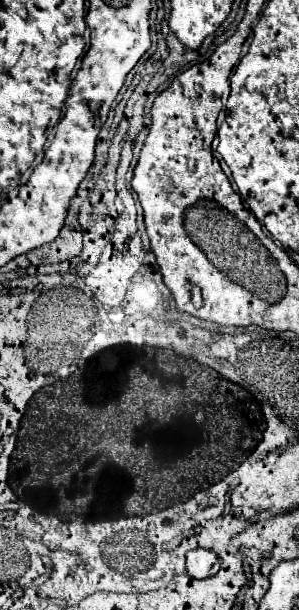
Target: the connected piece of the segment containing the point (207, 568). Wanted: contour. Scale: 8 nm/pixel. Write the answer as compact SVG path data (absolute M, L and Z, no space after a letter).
M195 549L187 553L187 575L191 579L207 579L219 571L219 559L209 549Z

